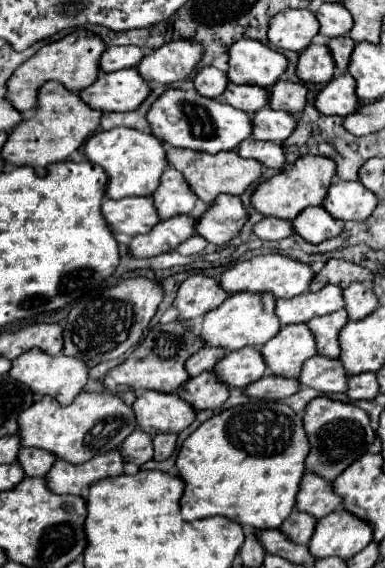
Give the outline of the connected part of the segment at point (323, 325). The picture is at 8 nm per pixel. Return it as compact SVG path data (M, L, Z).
M339 309L331 315L323 315L323 317L313 317L307 327L311 329L311 333L315 335L317 341L317 353L323 357L339 357L339 345L337 345L337 335L339 329L347 323L347 313L345 309Z

